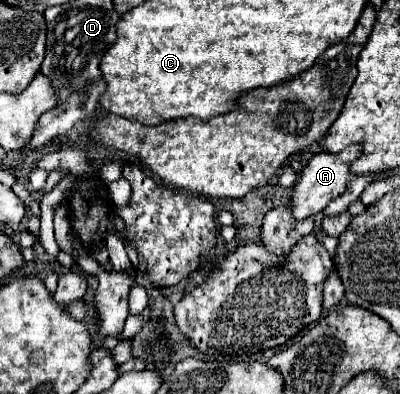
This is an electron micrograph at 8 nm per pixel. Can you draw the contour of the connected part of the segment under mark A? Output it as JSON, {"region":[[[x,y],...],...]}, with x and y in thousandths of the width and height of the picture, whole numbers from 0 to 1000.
{"region":[[[870,371],[860,376],[855,386],[845,391],[790,391],[780,396],[780,406],[760,421],[750,452],[740,457],[735,477],[730,477],[730,492],[725,492],[725,533],[730,533],[730,553],[735,558],[760,558],[760,553],[775,553],[795,538],[805,538],[815,528],[815,518],[850,497],[860,482],[865,482],[865,457],[875,457],[875,416],[890,406],[890,396],[900,391],[895,381],[900,371]]]}

